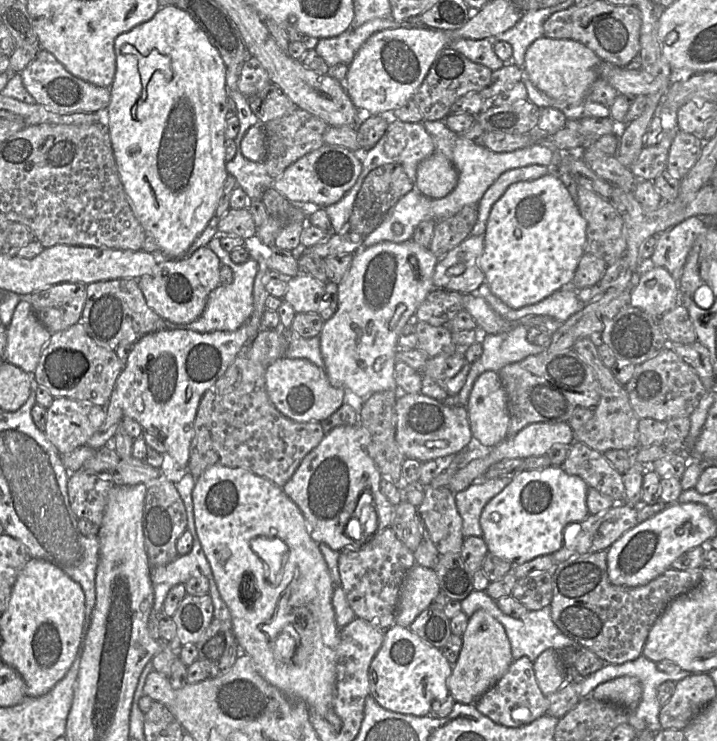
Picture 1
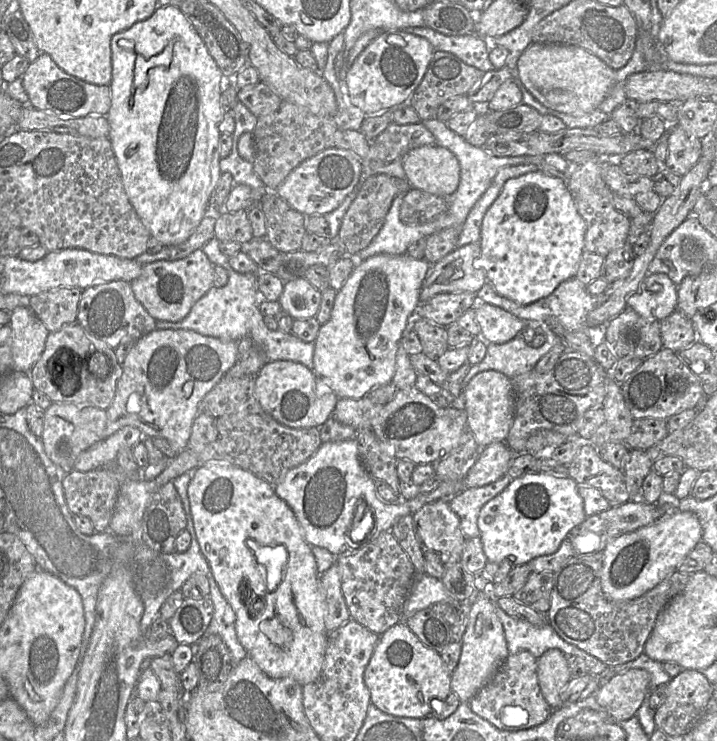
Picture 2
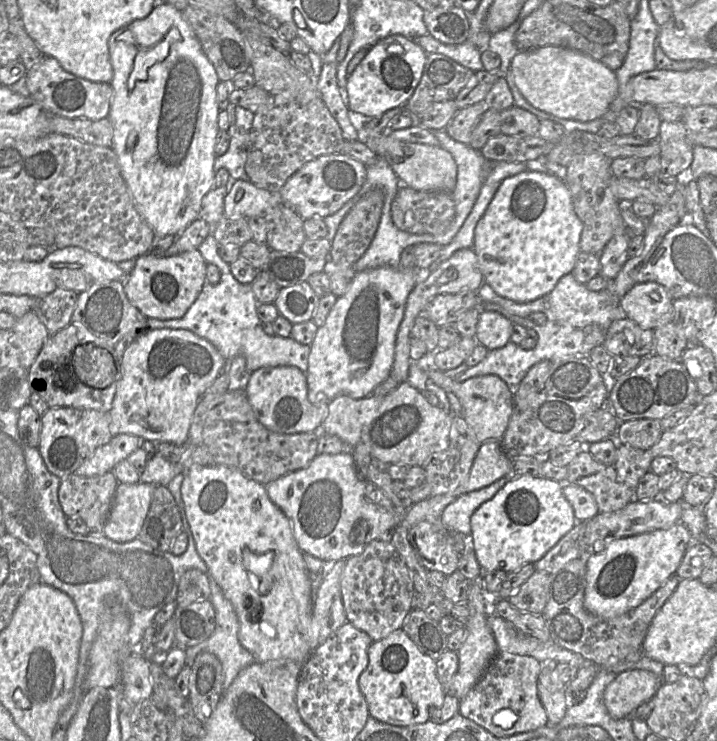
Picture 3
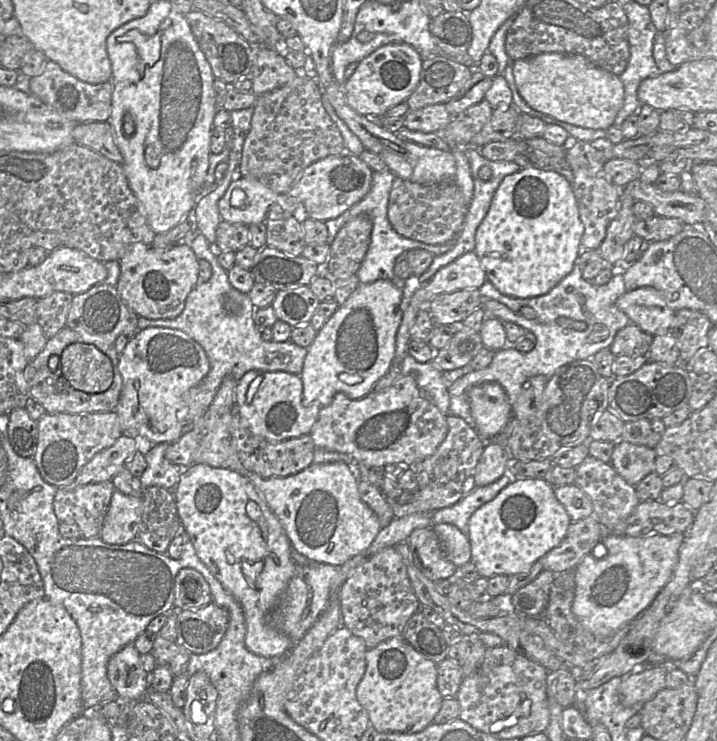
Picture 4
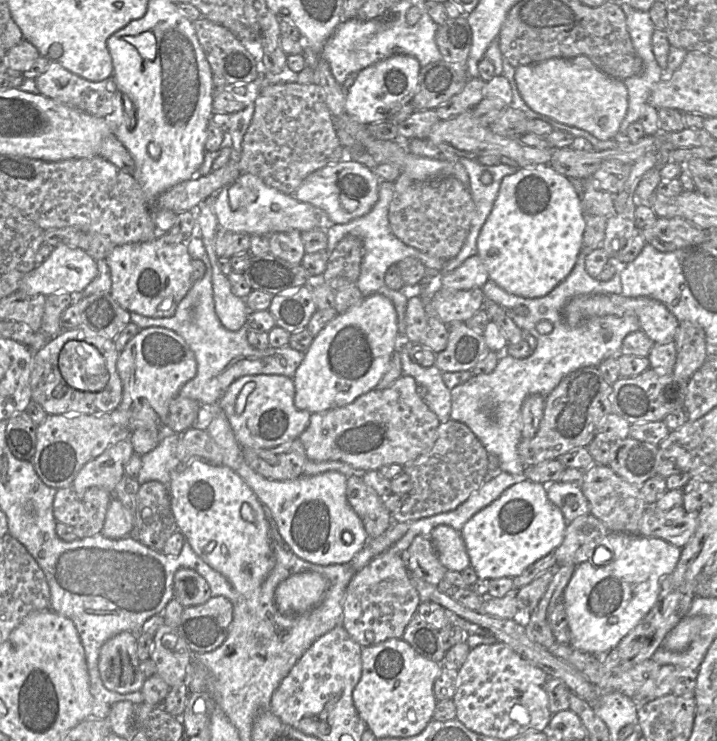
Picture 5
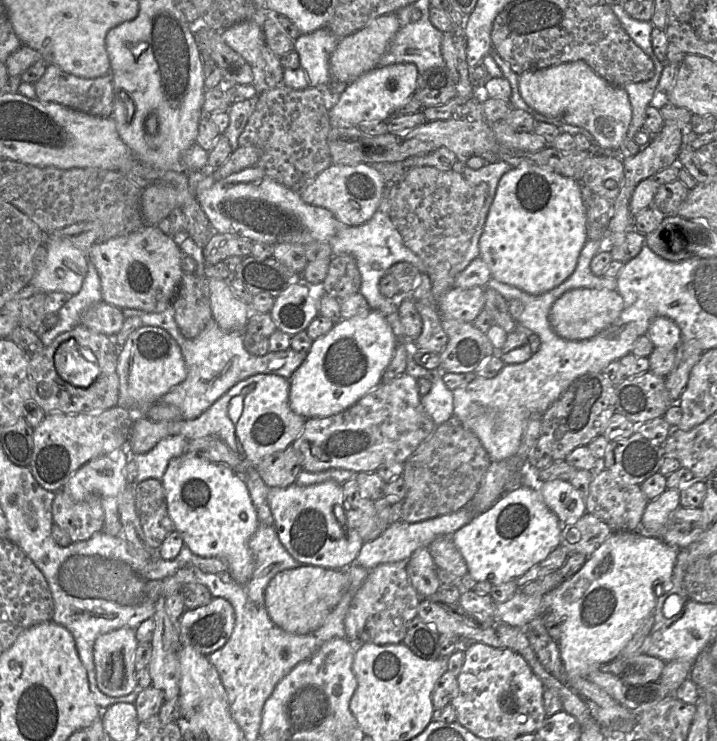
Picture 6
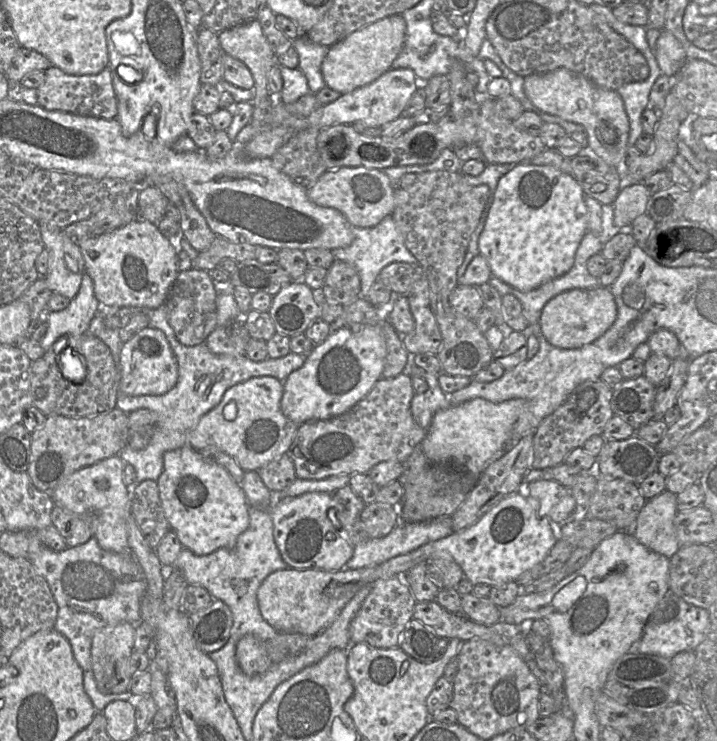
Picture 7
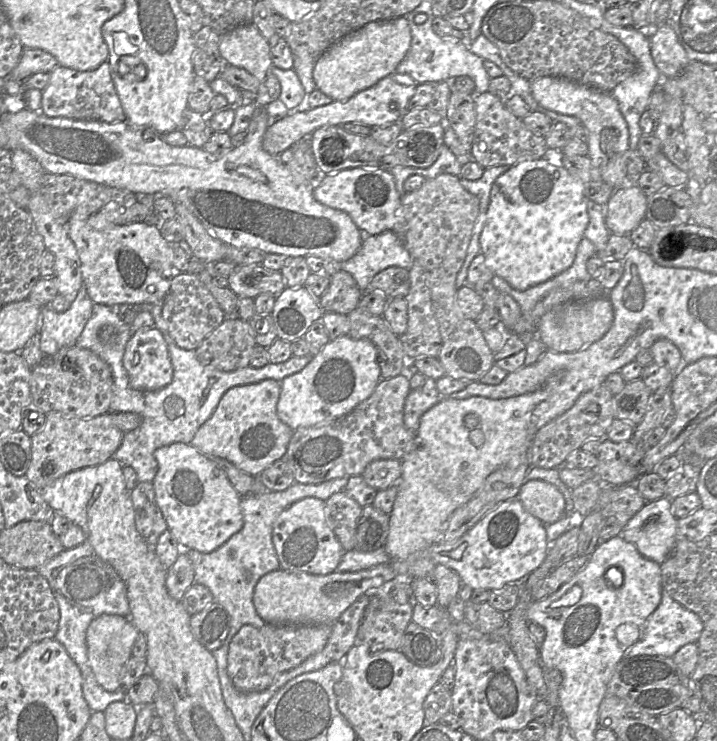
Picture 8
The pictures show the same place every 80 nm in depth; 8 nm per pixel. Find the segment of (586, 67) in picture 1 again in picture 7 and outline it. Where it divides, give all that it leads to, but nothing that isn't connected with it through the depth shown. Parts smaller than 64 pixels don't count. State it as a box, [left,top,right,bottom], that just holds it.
[524,68,629,167]

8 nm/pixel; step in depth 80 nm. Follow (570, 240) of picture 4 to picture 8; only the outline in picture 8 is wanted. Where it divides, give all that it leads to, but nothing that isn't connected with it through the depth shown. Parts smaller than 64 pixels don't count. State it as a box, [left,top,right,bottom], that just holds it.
[479,157,589,290]

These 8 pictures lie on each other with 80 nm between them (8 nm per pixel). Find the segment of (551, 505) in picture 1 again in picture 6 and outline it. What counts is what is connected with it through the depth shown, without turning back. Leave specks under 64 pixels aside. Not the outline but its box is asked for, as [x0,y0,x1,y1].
[451,485,562,585]

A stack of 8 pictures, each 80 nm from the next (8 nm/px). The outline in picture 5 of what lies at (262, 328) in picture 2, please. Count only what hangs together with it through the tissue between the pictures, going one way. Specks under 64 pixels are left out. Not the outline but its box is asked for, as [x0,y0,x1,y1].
[130,233,305,405]

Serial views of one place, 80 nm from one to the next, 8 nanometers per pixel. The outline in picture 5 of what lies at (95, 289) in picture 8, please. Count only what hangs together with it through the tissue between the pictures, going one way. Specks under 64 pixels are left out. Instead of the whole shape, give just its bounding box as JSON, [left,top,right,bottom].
[105,235,193,318]

